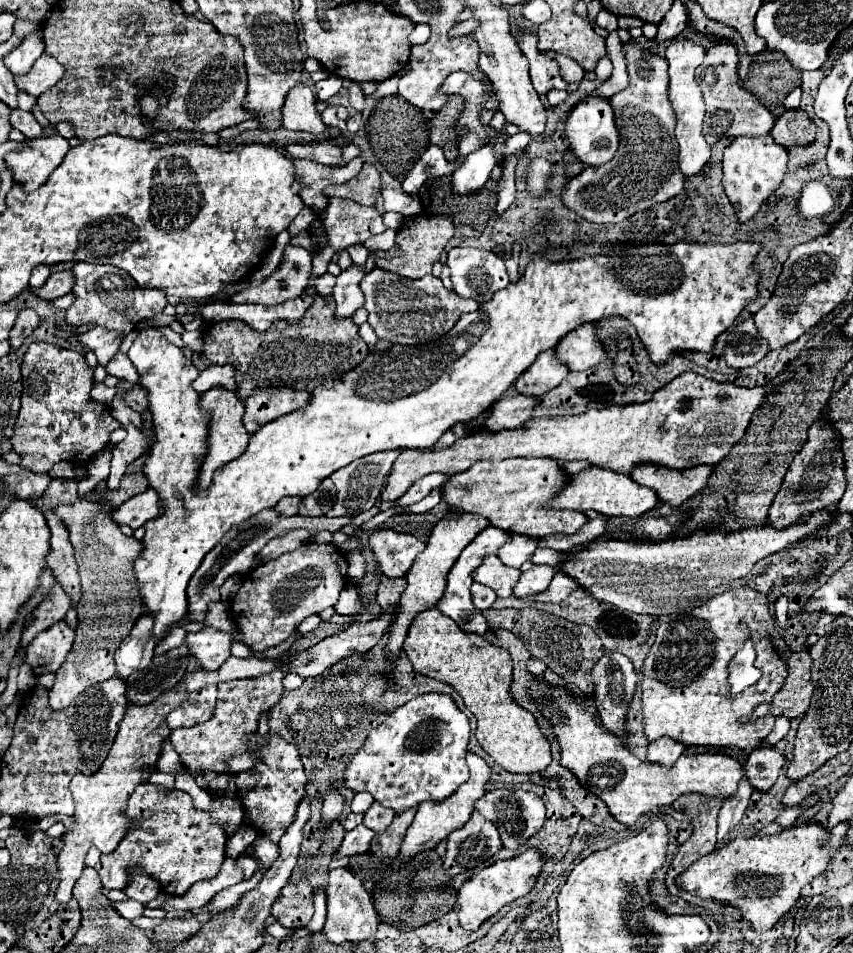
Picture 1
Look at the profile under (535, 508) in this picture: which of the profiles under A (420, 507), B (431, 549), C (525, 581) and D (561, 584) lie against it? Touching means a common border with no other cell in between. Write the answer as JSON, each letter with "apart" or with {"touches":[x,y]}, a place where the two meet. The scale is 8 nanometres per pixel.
{"A":{"touches":[441,493]},"B":{"touches":[473,513]},"C":"apart","D":"apart"}

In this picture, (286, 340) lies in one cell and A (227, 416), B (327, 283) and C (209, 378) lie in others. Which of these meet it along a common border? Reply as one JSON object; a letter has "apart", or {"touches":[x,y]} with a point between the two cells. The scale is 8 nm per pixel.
{"A":{"touches":[238,396]},"B":{"touches":[323,295]},"C":{"touches":[234,369]}}

